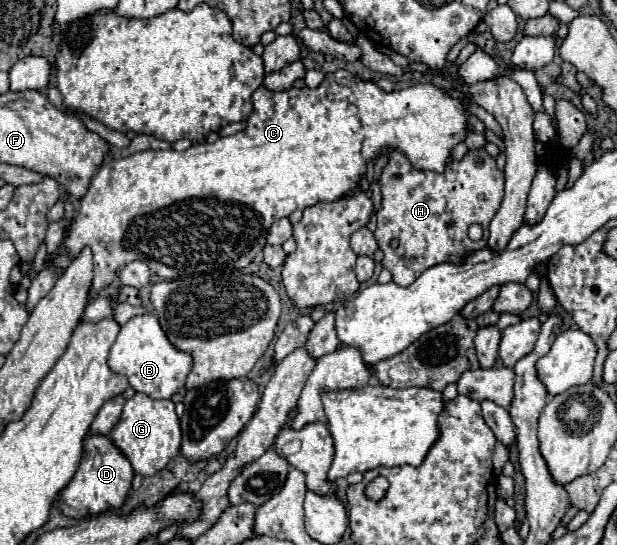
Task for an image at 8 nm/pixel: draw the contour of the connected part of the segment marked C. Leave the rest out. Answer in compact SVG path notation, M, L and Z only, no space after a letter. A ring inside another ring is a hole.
M335 71L335 73L327 73L327 79L317 87L317 89L295 89L291 87L289 91L269 91L265 87L259 87L253 93L253 113L247 121L245 131L239 131L231 137L221 137L215 143L195 143L191 145L187 151L141 151L135 153L131 157L125 159L107 159L101 169L93 175L93 181L89 183L89 189L85 193L85 197L81 197L79 209L69 225L67 237L63 239L63 249L69 249L69 261L75 261L81 253L83 247L91 247L93 251L93 281L91 281L91 299L99 295L101 289L105 289L105 285L113 285L119 277L119 269L125 267L129 261L143 261L149 265L149 269L159 275L161 279L177 279L177 277L185 277L185 275L193 275L193 273L205 273L205 271L215 271L215 269L225 269L225 267L233 267L233 269L243 269L247 267L253 257L265 247L265 237L269 233L269 227L275 219L279 217L287 217L289 213L293 213L295 209L305 209L311 207L319 201L335 201L339 197L343 197L345 193L349 193L353 187L359 185L359 175L365 173L365 165L369 159L375 159L381 149L385 147L393 147L399 149L407 155L407 159L417 167L417 169L429 169L429 171L437 171L441 173L449 155L451 155L451 147L459 141L465 139L467 133L467 109L463 107L463 99L469 99L465 93L455 91L455 89L437 89L435 85L413 85L401 91L391 91L385 93L381 91L375 83L365 83L359 77L355 77L349 71Z

